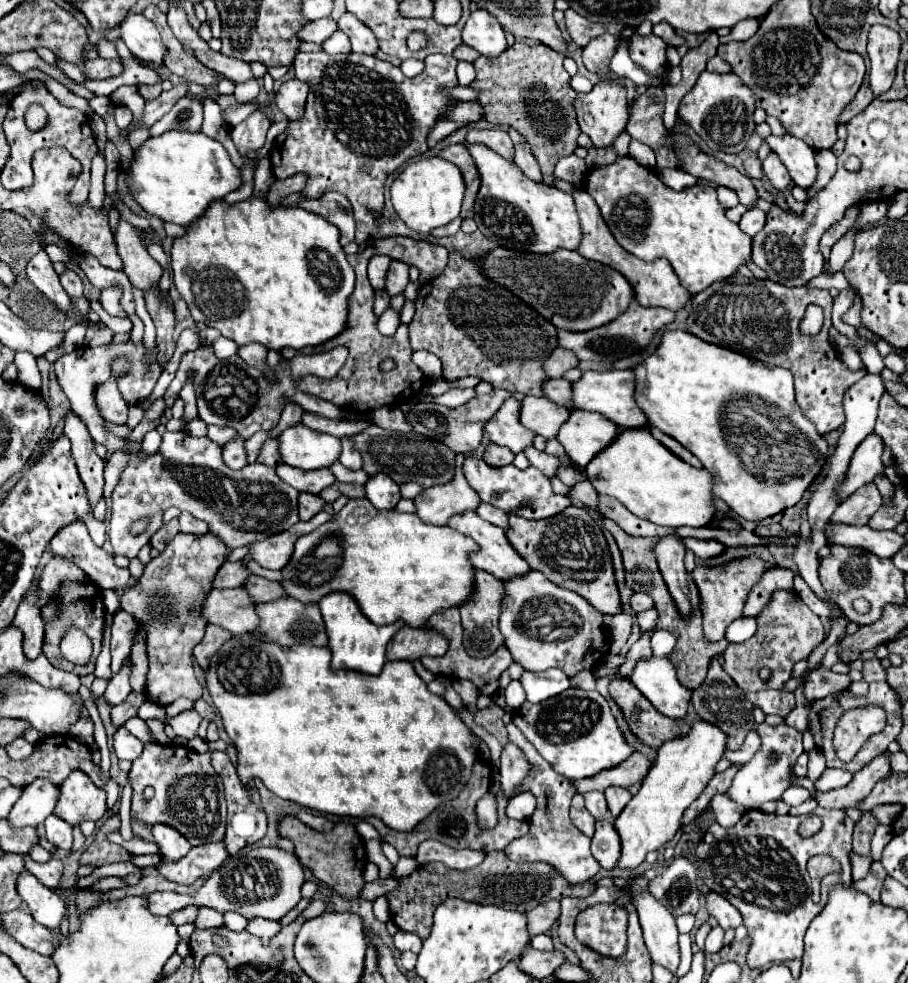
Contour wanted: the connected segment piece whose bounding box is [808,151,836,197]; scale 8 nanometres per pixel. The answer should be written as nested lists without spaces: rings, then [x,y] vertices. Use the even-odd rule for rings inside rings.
[[[816,151],[816,161],[818,161],[818,169],[822,173],[822,177],[818,179],[818,185],[814,189],[808,189],[808,197],[814,197],[816,189],[824,187],[830,177],[836,173],[836,155],[832,151]]]

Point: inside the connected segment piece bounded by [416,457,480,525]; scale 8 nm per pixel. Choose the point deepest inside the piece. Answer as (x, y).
(436, 505)

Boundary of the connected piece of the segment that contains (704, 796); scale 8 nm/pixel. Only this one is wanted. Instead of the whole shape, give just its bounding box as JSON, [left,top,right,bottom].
[682,767,738,825]

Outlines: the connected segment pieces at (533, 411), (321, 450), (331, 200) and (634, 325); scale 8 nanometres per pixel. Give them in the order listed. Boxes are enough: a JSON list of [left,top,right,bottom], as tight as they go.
[[522,397,568,439],[278,425,340,469],[302,193,354,245],[558,301,674,361]]

